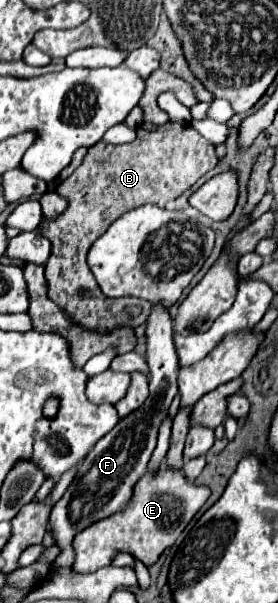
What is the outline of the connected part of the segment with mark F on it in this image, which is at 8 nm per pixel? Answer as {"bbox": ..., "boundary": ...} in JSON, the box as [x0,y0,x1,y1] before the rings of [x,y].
{"bbox":[48,307,178,567],"boundary":[[[152,307],[152,315],[148,317],[146,337],[148,337],[146,361],[150,367],[150,397],[140,409],[124,417],[108,435],[104,435],[104,439],[100,439],[96,447],[92,447],[92,451],[86,455],[84,463],[80,465],[74,483],[68,487],[64,497],[52,509],[48,531],[56,537],[56,545],[62,547],[62,553],[54,561],[54,567],[72,567],[75,558],[72,542],[76,533],[104,517],[122,511],[132,497],[134,483],[148,469],[148,461],[156,447],[160,421],[166,417],[168,407],[174,395],[178,393],[178,385],[176,385],[178,355],[174,349],[172,321],[168,311],[164,311],[162,307]]]}

